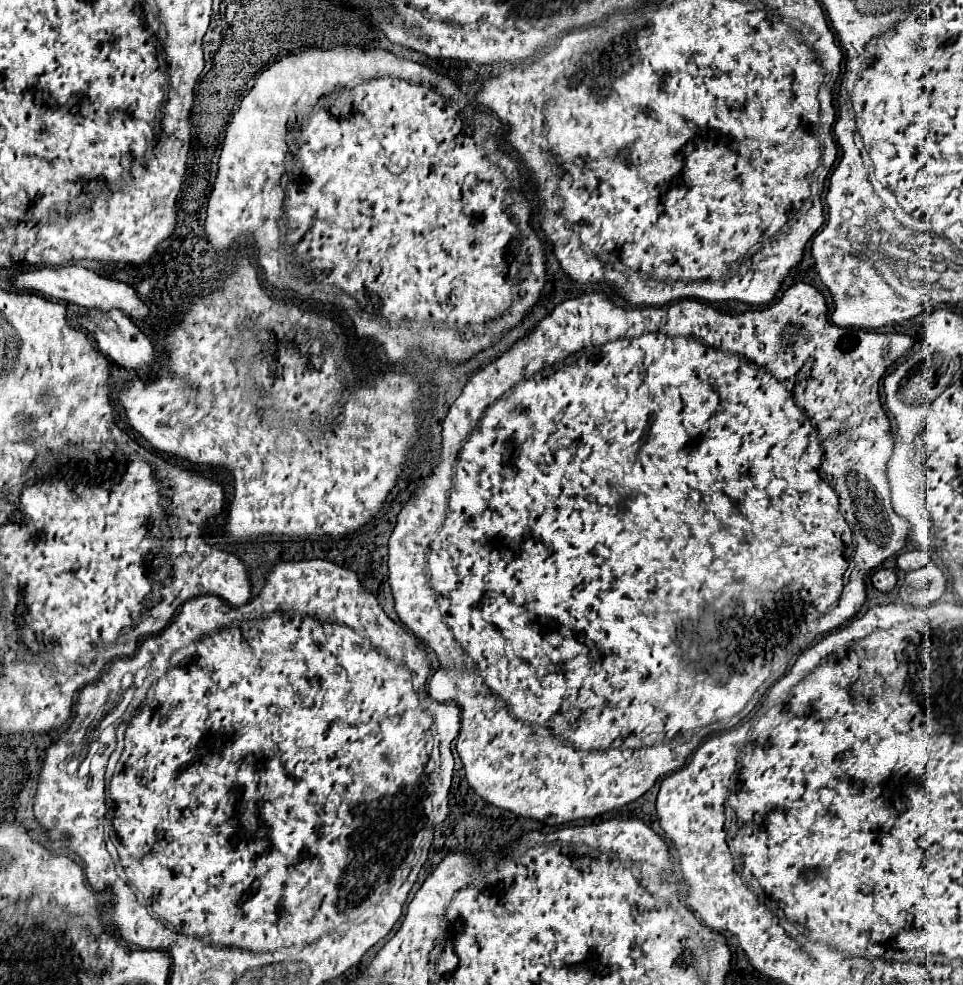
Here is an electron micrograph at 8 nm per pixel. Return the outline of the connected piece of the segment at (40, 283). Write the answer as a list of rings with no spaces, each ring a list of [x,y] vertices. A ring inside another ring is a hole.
[[[57,266],[57,268],[33,268],[33,270],[25,270],[19,272],[13,278],[15,286],[19,290],[25,292],[39,292],[57,300],[67,300],[73,302],[77,306],[83,308],[99,308],[99,310],[111,310],[111,308],[119,308],[123,314],[131,316],[131,318],[145,318],[147,316],[147,306],[137,298],[135,290],[123,282],[117,280],[109,280],[109,278],[101,278],[99,274],[95,274],[93,270],[87,270],[83,266]]]

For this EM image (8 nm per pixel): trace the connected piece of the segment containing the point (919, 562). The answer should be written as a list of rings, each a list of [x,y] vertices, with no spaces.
[[[913,550],[897,556],[897,568],[921,568],[931,561],[931,554],[925,550]]]

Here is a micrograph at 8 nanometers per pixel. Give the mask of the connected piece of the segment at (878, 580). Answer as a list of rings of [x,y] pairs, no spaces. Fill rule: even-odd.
[[[879,568],[873,578],[871,578],[873,586],[879,590],[879,592],[891,592],[897,584],[897,574],[895,570],[887,570],[887,568]]]

